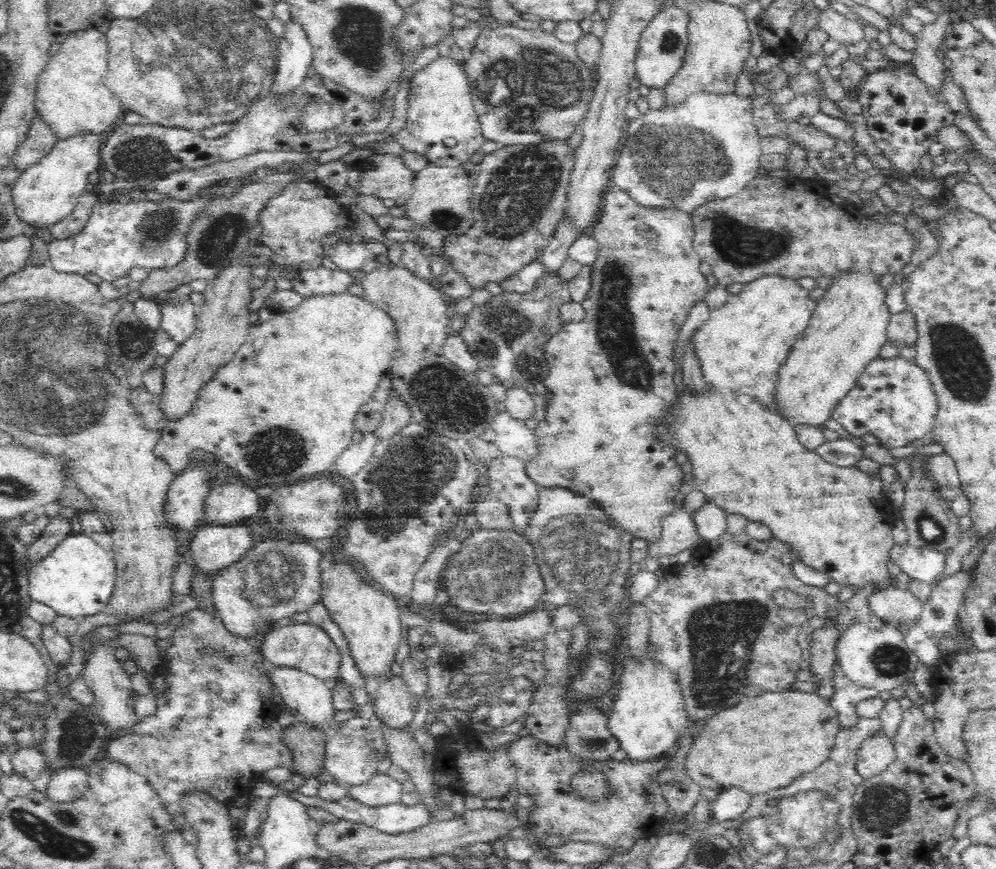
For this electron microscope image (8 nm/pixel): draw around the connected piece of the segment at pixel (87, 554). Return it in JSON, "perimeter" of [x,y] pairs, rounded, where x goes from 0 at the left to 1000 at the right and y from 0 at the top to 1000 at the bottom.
{"perimeter":[[[69,614],[50,640],[44,641],[30,658],[28,664],[28,684],[31,690],[51,697],[59,708],[77,710],[80,713],[105,702],[112,679],[115,675],[116,646],[113,638],[108,636],[104,629],[98,627],[96,621],[84,614]]]}

